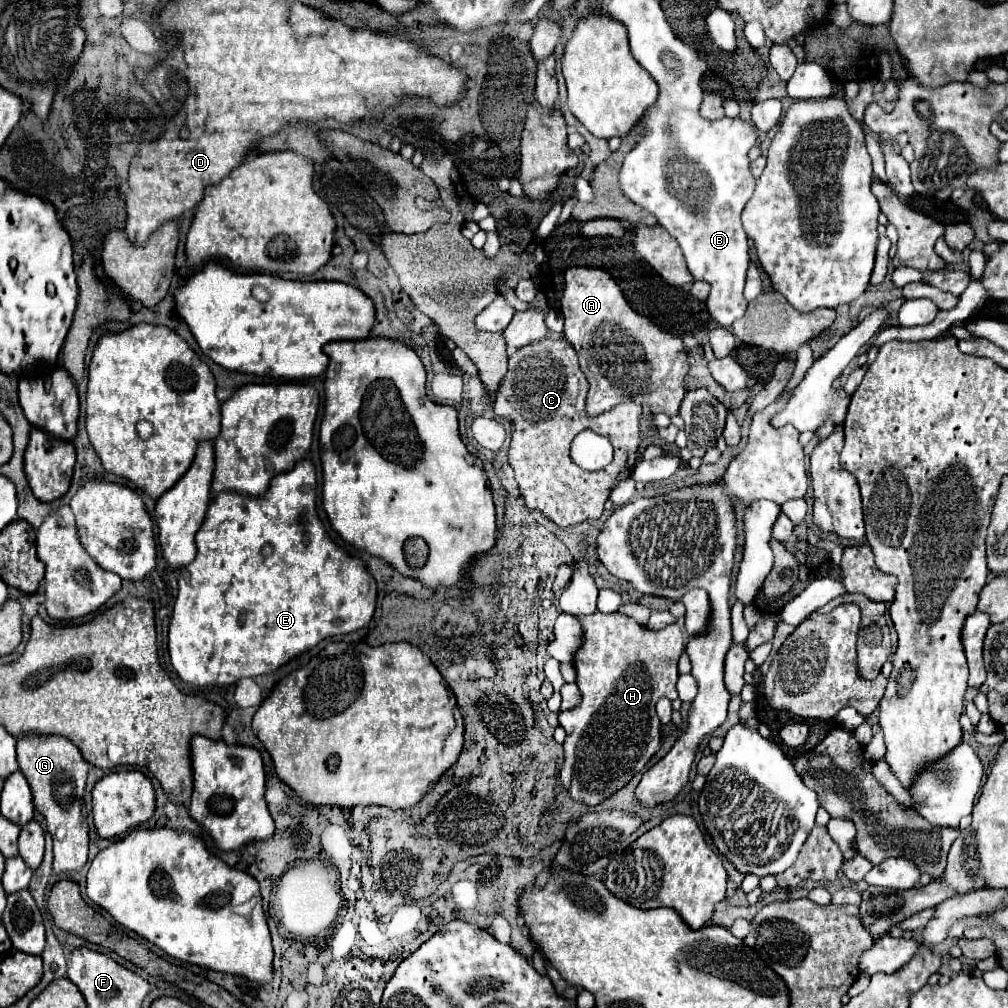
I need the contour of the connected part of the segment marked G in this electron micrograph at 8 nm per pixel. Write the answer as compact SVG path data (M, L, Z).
M61 736L51 738L19 738L17 740L17 762L19 770L27 778L35 810L45 818L47 830L53 836L53 872L71 876L79 872L87 862L89 850L89 824L87 812L83 808L85 782L89 764L83 760L75 744Z

